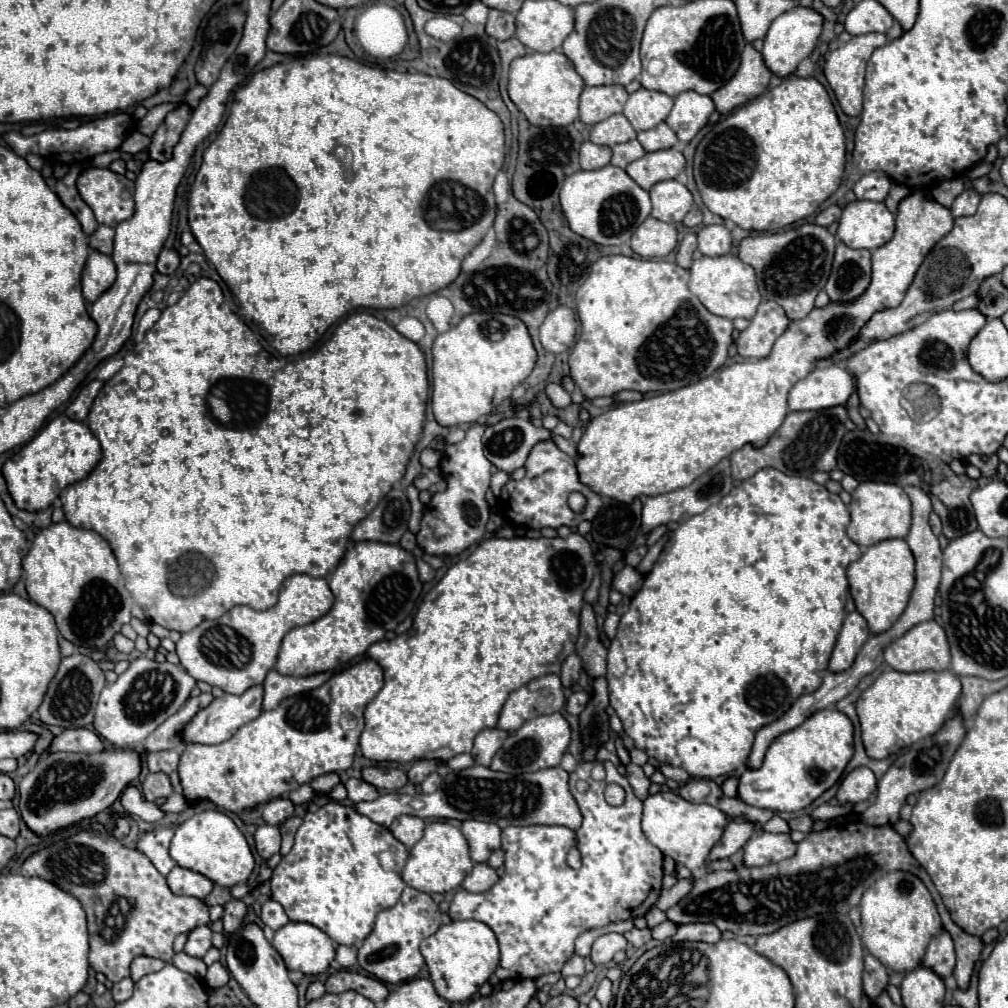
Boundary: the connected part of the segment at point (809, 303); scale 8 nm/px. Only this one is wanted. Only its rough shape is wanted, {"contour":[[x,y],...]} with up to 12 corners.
{"contour":[[804,223],[742,239],[760,295],[804,319],[836,239]]}

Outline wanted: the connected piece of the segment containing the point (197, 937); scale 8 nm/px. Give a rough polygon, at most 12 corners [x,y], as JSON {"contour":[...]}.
{"contour":[[196,927],[190,933],[184,953],[204,957],[212,947],[210,927]]}

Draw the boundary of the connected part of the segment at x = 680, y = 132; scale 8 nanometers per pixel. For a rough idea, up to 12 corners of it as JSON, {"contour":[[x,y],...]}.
{"contour":[[686,91],[666,125],[688,143],[706,125],[714,103]]}

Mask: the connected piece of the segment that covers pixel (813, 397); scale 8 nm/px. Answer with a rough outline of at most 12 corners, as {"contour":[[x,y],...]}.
{"contour":[[818,365],[788,393],[790,411],[846,405],[852,377]]}

